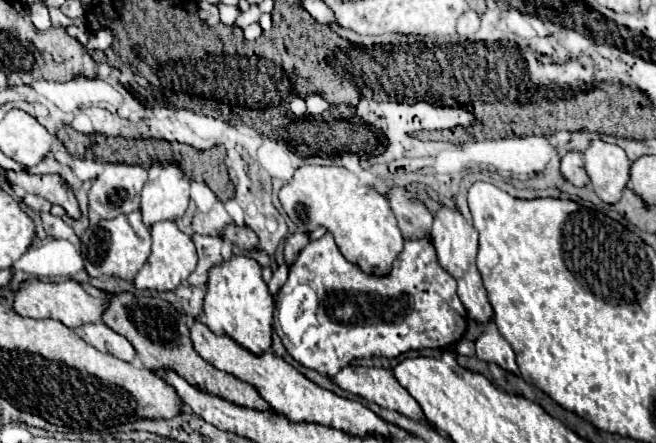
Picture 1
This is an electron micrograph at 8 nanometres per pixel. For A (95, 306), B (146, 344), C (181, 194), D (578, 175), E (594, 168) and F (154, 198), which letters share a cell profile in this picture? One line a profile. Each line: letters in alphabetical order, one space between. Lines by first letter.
A
B
C F
D
E

